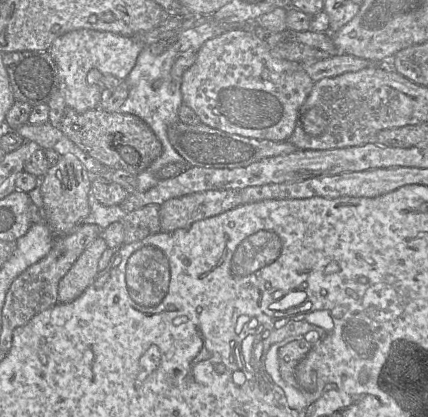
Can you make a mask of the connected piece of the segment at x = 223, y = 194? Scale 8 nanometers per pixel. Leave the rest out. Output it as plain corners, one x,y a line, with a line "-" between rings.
208,190
169,199
159,206
160,231
173,232
189,228
197,221
219,215
239,205
239,190

